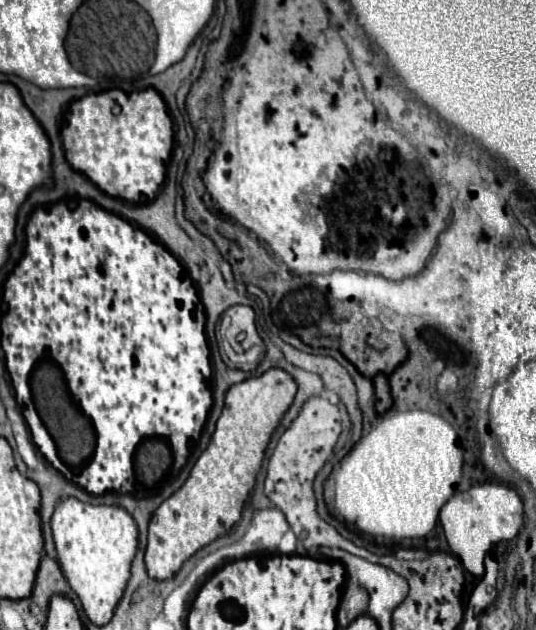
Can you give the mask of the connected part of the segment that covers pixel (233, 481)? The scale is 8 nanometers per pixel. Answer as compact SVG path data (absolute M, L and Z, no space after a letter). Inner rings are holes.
M269 369L261 377L251 377L229 387L209 447L197 459L183 487L163 501L151 517L149 545L145 551L145 565L151 579L173 579L189 557L229 533L241 519L243 505L255 487L271 435L289 411L295 393L297 385L283 369Z

